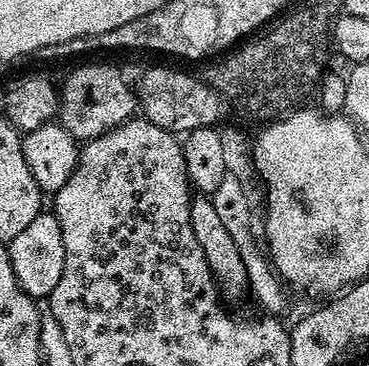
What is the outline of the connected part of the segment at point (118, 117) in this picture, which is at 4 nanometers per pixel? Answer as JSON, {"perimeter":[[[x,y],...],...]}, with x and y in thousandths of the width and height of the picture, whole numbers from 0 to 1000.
{"perimeter":[[[222,175],[214,180],[203,197],[190,197],[179,208],[179,221],[171,230],[163,230],[163,336],[179,347],[184,355],[184,366],[195,366],[201,380],[214,388],[230,388],[236,383],[247,383],[249,377],[260,377],[271,366],[282,366],[293,355],[304,355],[314,344],[325,344],[339,333],[339,328],[355,325],[366,314],[369,306],[369,251],[358,238],[358,230],[350,230],[347,221],[331,210],[331,197],[320,186],[306,186],[298,175]]]}

